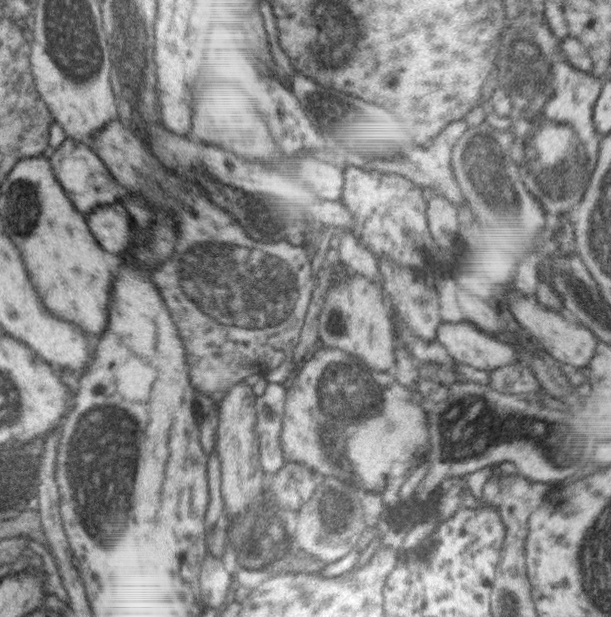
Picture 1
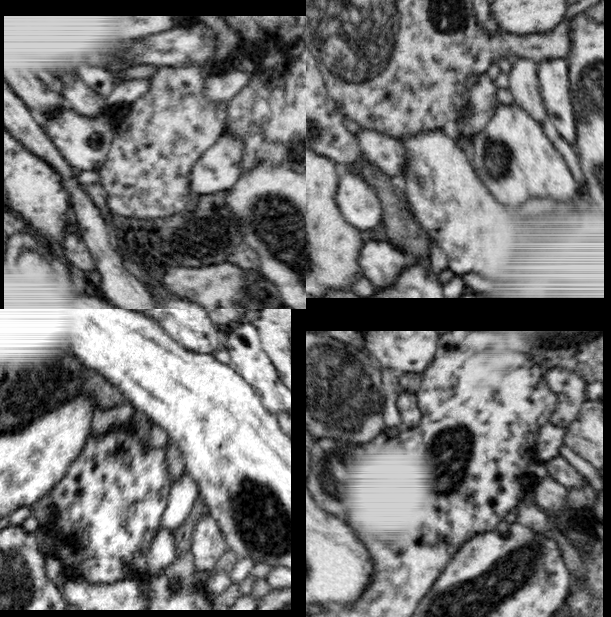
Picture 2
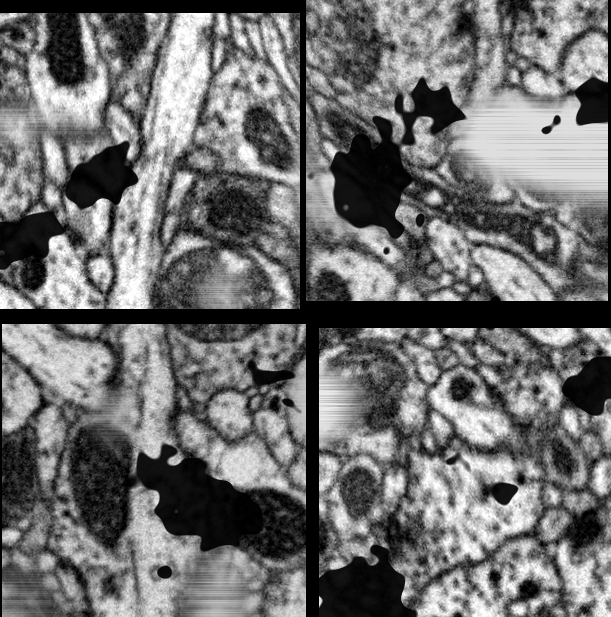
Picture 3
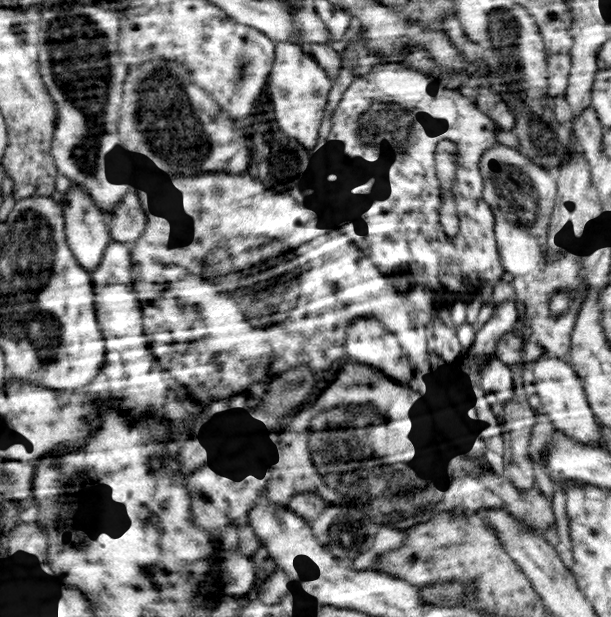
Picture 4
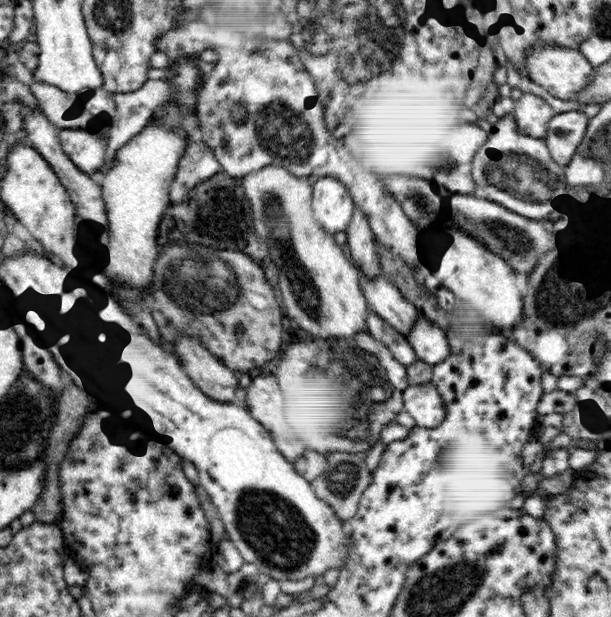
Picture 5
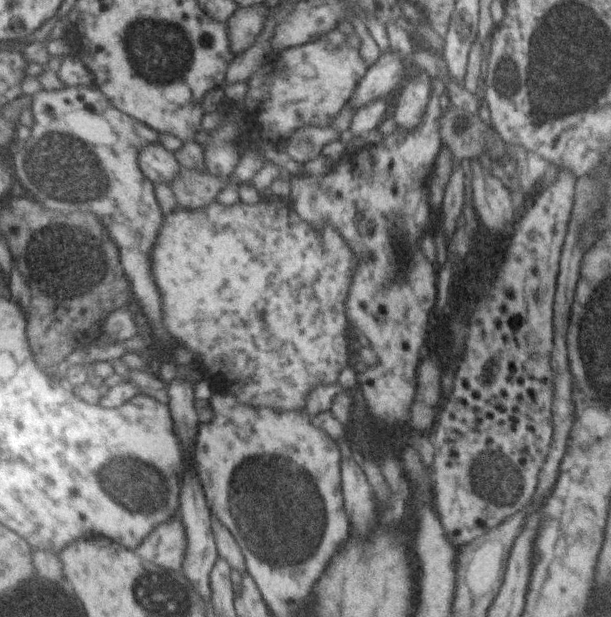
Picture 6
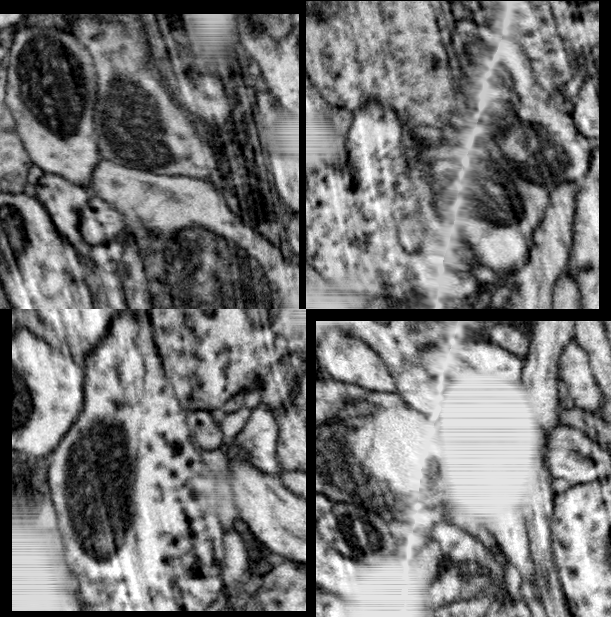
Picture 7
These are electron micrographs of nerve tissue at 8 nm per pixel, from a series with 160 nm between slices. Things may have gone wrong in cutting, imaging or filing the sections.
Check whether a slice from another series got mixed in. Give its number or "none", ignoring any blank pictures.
6

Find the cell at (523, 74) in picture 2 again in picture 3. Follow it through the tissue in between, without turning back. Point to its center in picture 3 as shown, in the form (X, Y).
(547, 87)

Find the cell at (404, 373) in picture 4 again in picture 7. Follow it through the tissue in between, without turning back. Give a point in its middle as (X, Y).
(343, 358)

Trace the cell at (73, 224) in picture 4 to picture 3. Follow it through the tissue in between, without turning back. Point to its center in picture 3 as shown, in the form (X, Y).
(91, 219)

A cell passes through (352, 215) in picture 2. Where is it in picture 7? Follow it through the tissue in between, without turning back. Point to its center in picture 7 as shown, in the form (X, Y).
(290, 174)

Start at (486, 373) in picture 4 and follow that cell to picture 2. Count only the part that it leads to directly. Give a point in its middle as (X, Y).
(382, 263)

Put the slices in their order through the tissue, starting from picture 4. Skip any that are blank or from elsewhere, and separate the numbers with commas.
4, 7, 1, 3, 5, 2

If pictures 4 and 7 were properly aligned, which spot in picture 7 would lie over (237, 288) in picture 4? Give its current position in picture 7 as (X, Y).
(219, 301)

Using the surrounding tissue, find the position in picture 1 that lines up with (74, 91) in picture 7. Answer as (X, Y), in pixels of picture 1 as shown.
(97, 56)

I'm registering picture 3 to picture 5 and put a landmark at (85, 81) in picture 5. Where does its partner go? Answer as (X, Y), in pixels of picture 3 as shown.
(84, 81)

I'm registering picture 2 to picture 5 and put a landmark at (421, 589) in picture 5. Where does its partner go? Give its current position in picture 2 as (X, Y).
(425, 616)

